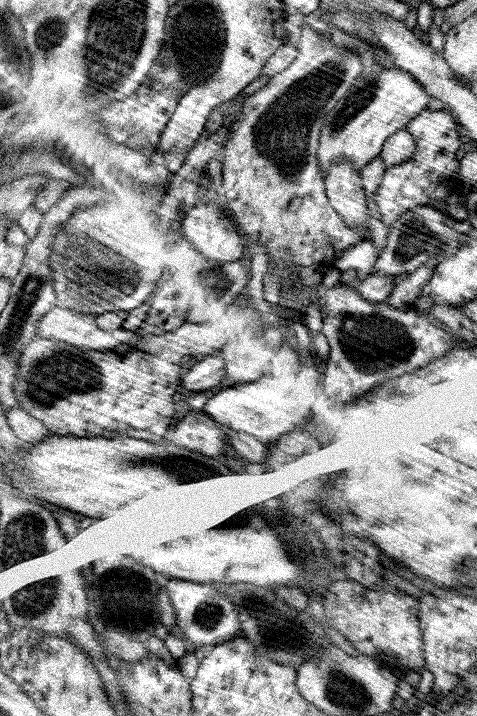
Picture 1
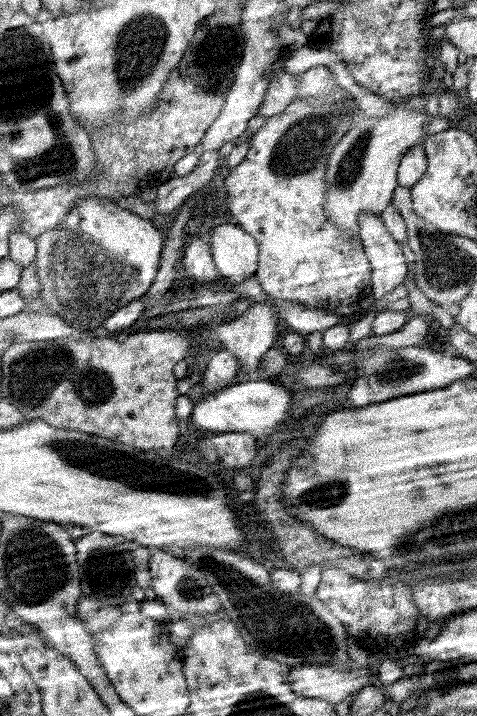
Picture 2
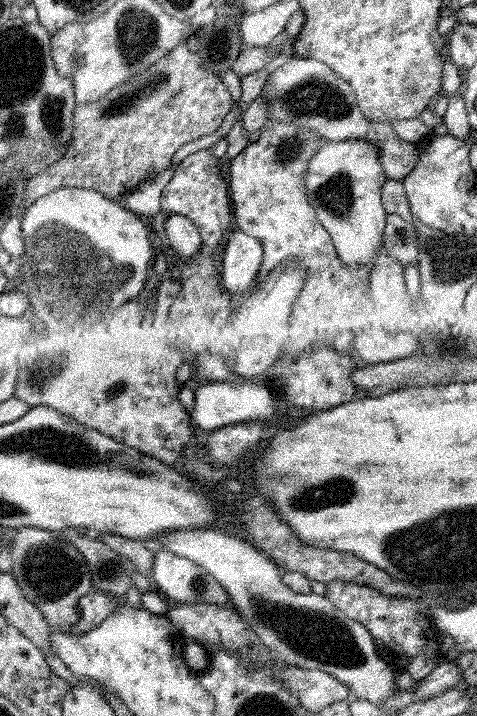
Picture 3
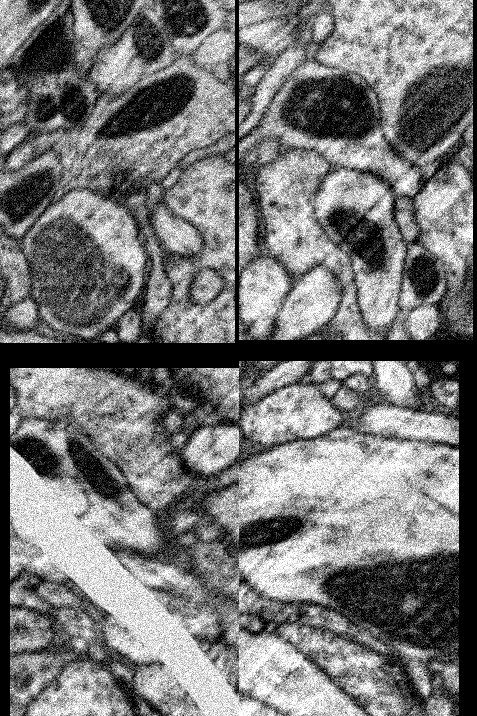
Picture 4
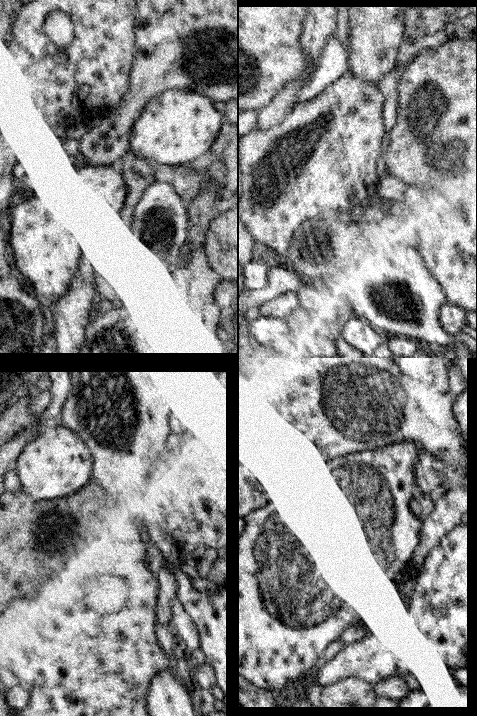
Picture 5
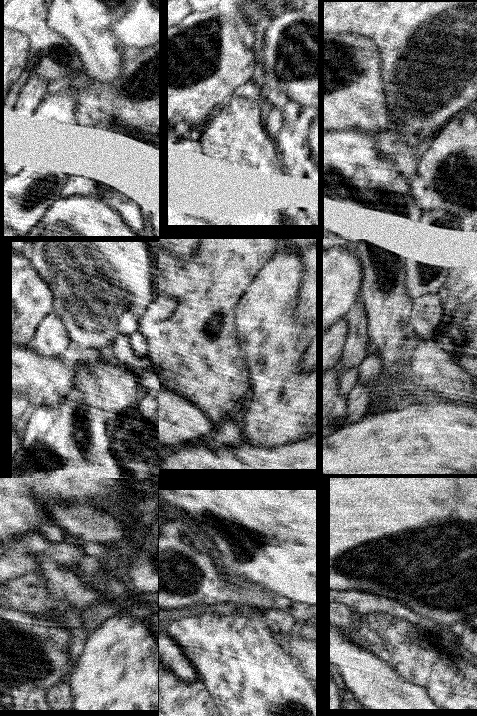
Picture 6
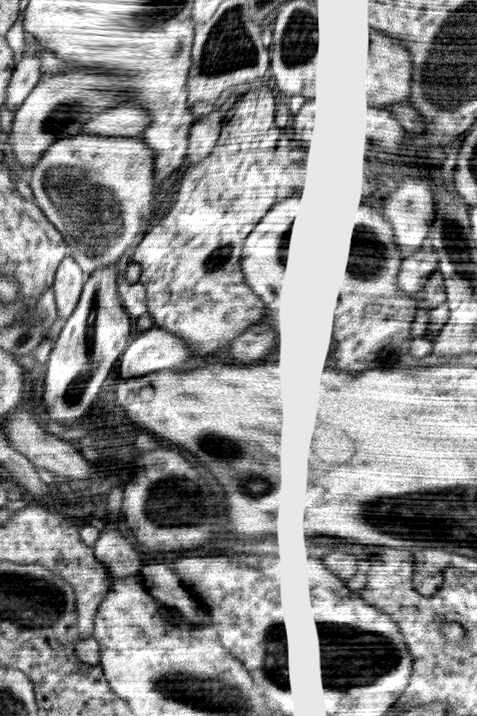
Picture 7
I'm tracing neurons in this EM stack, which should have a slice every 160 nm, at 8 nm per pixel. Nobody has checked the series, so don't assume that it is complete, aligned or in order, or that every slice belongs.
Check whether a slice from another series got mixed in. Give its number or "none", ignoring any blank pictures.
5

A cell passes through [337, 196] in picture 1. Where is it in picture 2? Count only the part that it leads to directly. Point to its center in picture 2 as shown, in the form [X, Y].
[389, 267]

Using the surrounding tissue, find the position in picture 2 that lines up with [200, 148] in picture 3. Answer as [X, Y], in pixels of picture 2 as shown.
[209, 148]

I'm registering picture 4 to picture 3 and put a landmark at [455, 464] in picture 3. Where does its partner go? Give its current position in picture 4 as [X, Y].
[418, 512]

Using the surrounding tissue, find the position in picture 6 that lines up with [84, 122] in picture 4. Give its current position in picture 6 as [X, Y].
[77, 79]

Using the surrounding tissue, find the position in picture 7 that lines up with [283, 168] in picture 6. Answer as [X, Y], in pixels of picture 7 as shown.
[278, 151]

